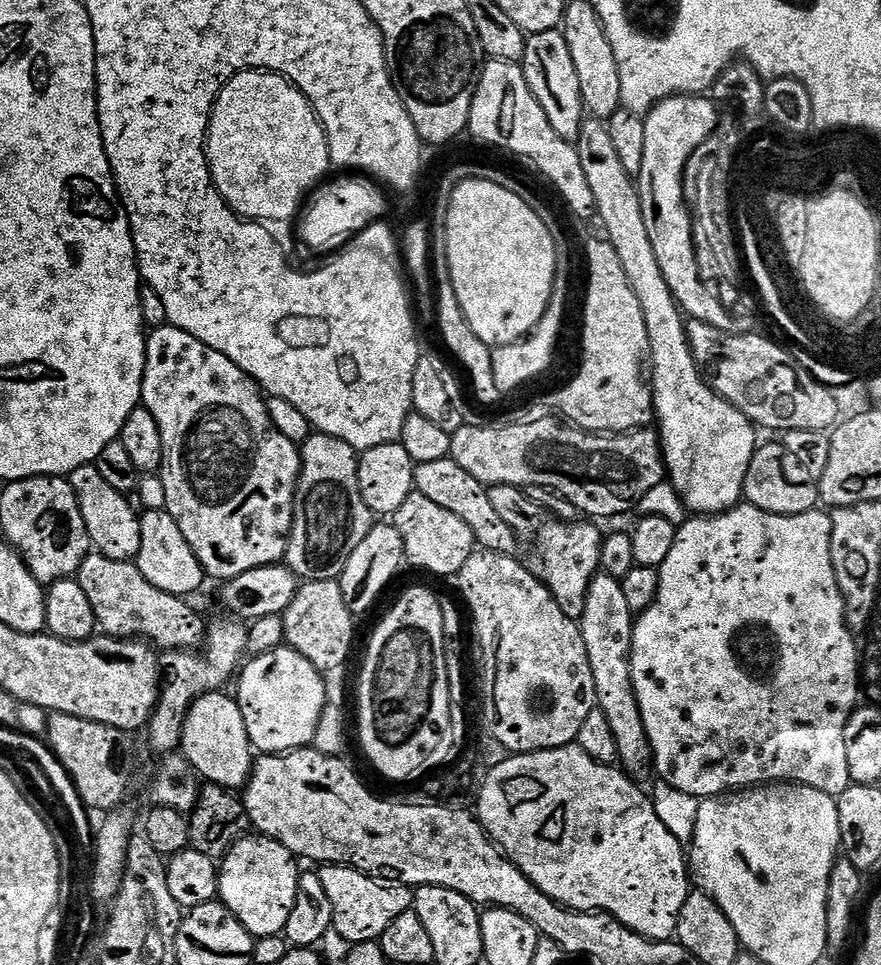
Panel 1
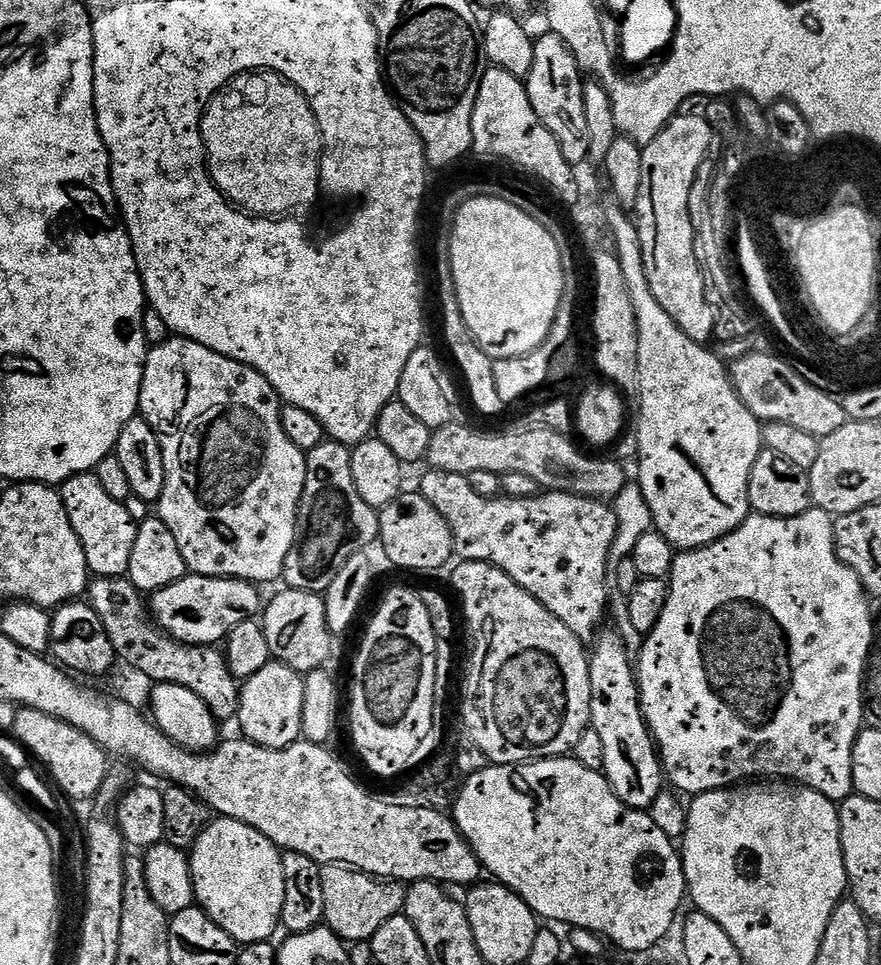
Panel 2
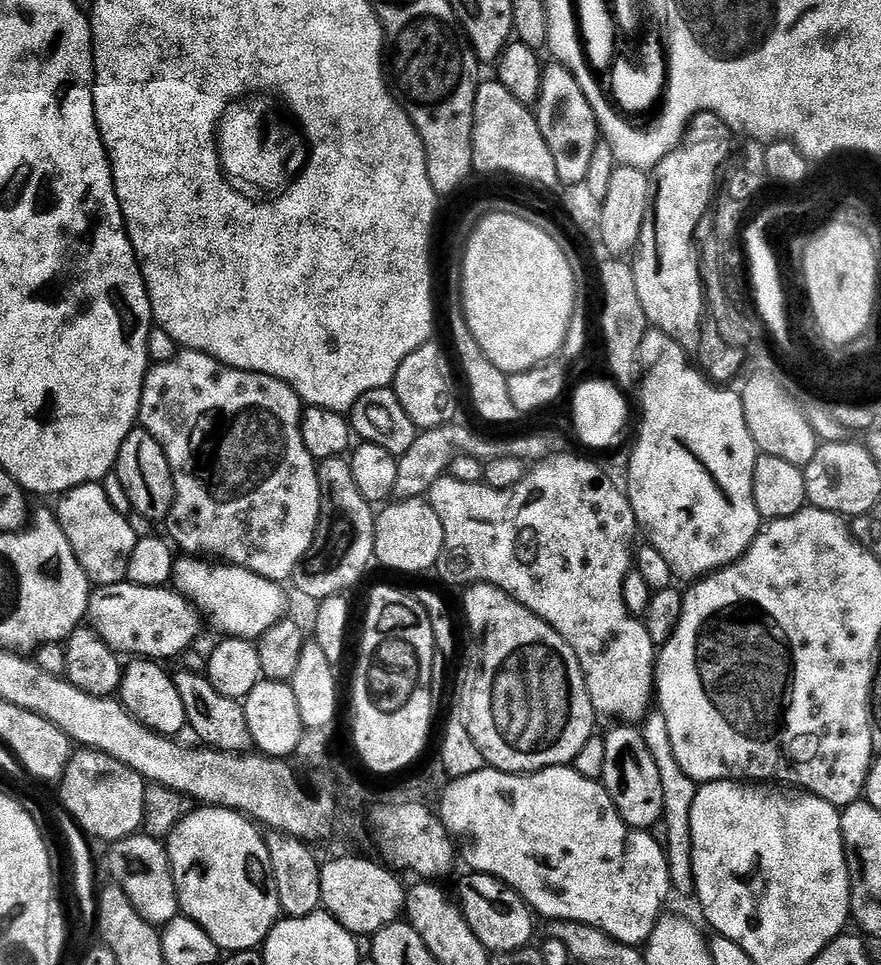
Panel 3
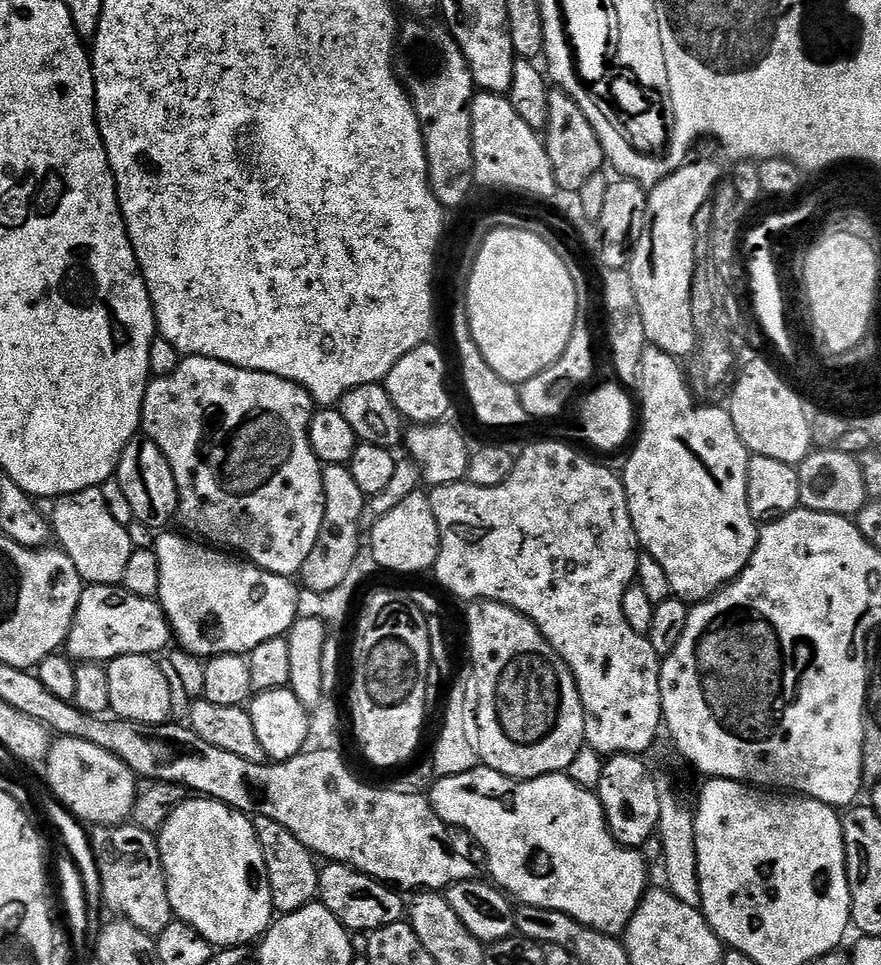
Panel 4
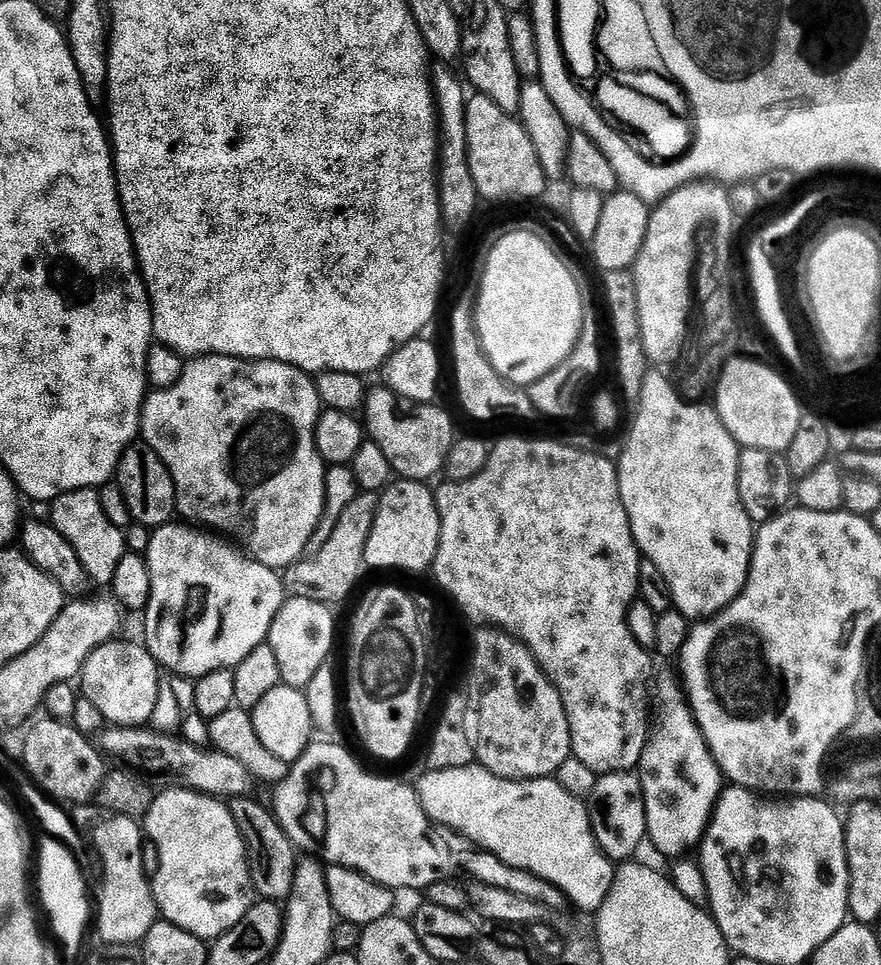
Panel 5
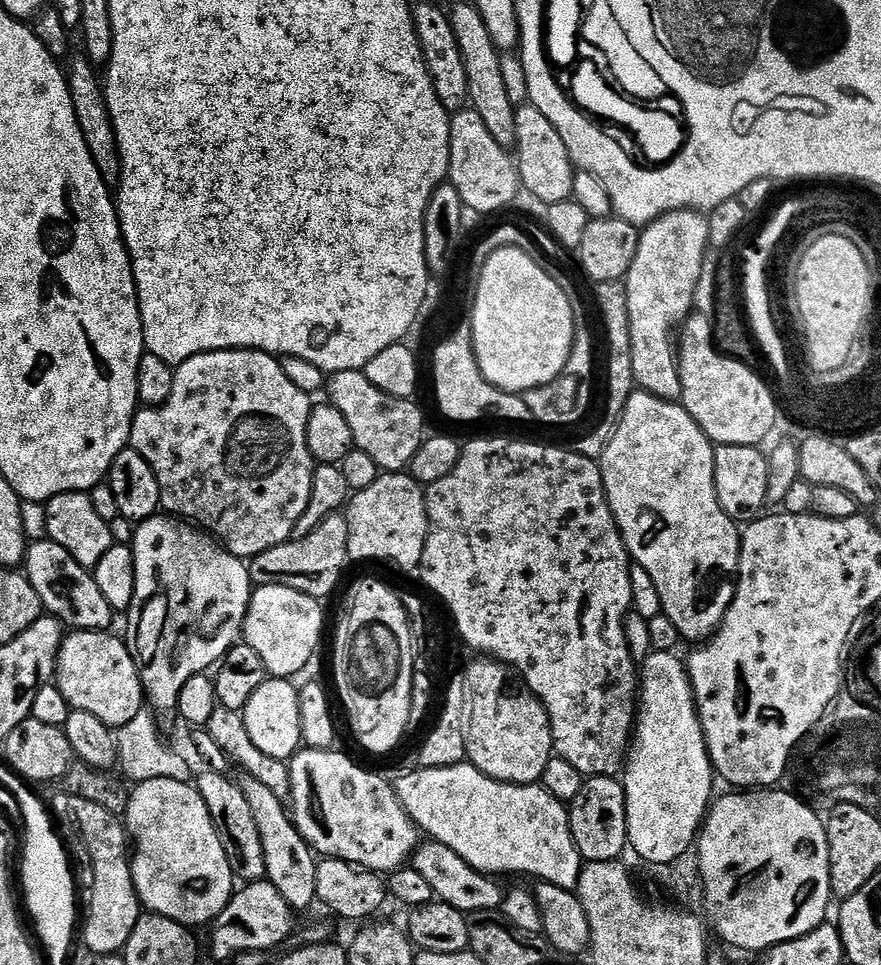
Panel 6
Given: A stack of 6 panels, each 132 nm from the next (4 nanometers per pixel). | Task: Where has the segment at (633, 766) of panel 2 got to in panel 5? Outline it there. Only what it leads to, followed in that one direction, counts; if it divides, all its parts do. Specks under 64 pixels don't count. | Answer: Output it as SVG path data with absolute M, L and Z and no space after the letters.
M610 772L601 775L586 803L592 833L596 835L600 849L608 855L609 860L624 862L632 858L648 835L644 791L639 775L632 772Z

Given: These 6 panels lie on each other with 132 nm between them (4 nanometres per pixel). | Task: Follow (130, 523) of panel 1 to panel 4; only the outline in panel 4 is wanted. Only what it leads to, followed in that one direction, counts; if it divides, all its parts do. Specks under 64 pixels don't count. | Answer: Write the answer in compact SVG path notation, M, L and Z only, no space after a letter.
M87 488L69 496L61 496L50 511L50 523L55 543L74 562L78 574L85 585L123 585L126 562L130 562L134 551L132 536L122 522L114 519L114 514L106 507L99 488Z

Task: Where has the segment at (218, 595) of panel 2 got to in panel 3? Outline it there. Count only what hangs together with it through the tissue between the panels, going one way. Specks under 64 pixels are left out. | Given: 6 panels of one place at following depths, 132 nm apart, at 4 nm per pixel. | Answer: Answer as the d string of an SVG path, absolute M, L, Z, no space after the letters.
M131 582L97 587L88 603L87 615L90 626L113 652L157 662L182 655L199 638L200 618L196 605L183 592L168 586L151 588Z

